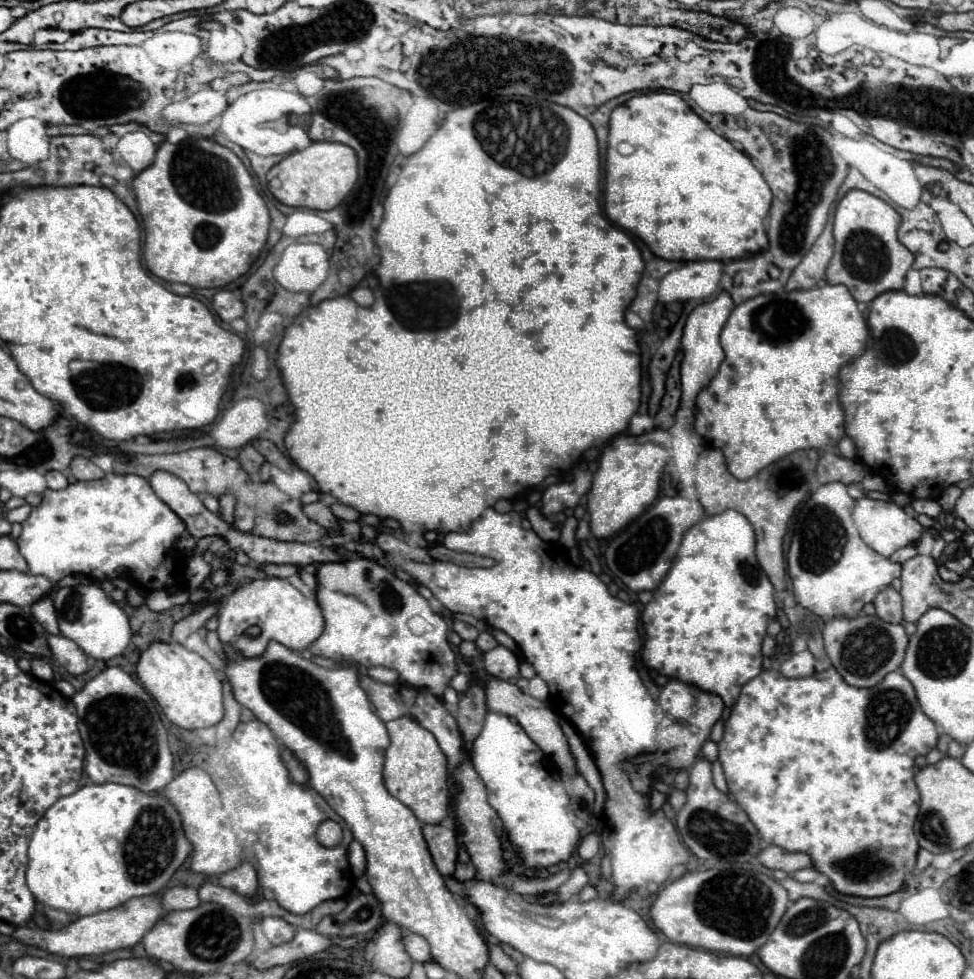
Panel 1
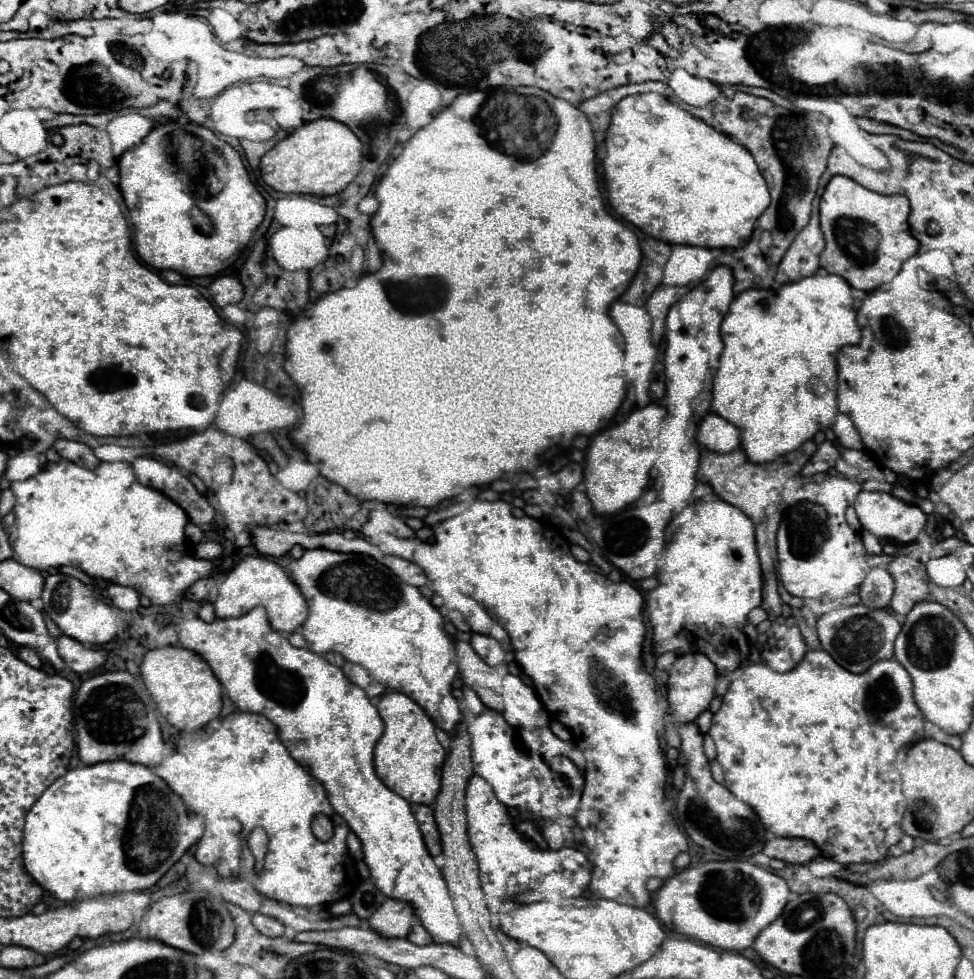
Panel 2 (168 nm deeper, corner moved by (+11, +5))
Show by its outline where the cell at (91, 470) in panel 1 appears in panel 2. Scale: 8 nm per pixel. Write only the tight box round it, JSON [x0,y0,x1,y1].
[55,438,99,470]

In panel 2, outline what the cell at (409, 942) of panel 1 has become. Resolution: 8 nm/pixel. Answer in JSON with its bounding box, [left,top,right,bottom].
[407,920,431,944]

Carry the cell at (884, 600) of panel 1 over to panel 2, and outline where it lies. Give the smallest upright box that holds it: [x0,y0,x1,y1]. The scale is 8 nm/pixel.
[859,568,895,608]

